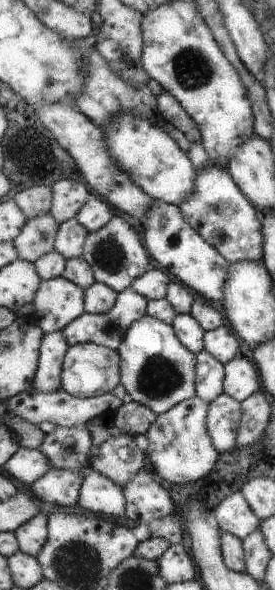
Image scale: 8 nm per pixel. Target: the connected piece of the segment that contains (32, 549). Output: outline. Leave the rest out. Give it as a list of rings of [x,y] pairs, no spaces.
[[[40,512],[17,532],[24,553],[39,558],[50,539],[50,517]]]

